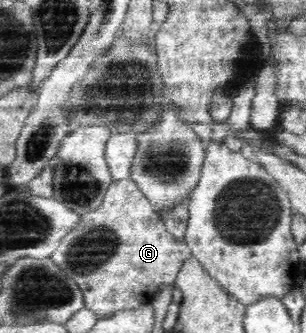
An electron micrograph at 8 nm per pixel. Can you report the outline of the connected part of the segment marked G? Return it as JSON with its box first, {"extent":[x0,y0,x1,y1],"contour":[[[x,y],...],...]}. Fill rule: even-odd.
{"extent":[52,179,192,317],"contour":[[[130,179],[114,181],[98,210],[83,214],[52,254],[55,262],[83,292],[86,308],[98,317],[152,304],[160,286],[175,286],[192,252],[168,232],[148,199]]]}

